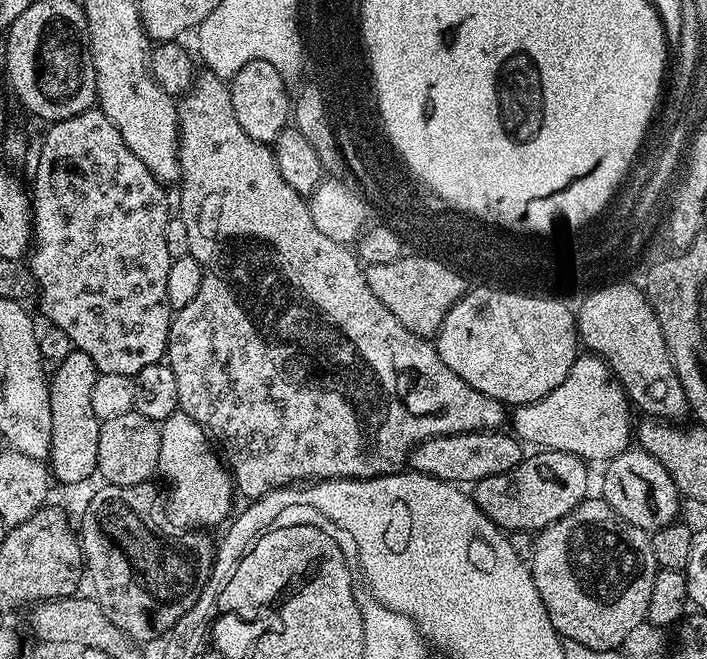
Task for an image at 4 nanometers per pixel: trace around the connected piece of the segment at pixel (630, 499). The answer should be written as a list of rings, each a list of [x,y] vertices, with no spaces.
[[[627,450],[603,465],[604,492],[602,499],[626,522],[638,526],[649,534],[662,526],[677,523],[682,497],[674,486],[674,478],[666,474],[666,466],[648,452]]]

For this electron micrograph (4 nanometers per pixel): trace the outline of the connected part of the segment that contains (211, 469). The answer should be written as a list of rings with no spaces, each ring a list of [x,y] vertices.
[[[178,410],[160,424],[158,462],[159,475],[164,475],[172,487],[168,516],[177,524],[177,529],[208,530],[211,529],[211,524],[223,525],[233,515],[234,481],[229,469],[218,455],[209,433],[185,412]]]

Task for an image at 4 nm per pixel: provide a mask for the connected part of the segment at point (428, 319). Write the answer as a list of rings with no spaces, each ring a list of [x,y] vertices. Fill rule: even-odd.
[[[404,254],[400,259],[382,265],[367,265],[364,277],[368,288],[374,290],[374,298],[414,334],[425,338],[435,337],[449,310],[464,297],[466,285],[455,267],[445,264],[434,256]]]

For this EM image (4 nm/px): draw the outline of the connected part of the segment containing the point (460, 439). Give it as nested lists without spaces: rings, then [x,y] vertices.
[[[508,430],[494,432],[459,432],[449,436],[435,436],[423,440],[412,448],[407,467],[413,472],[421,472],[457,486],[474,486],[482,478],[494,478],[514,470],[526,455],[526,448]]]

